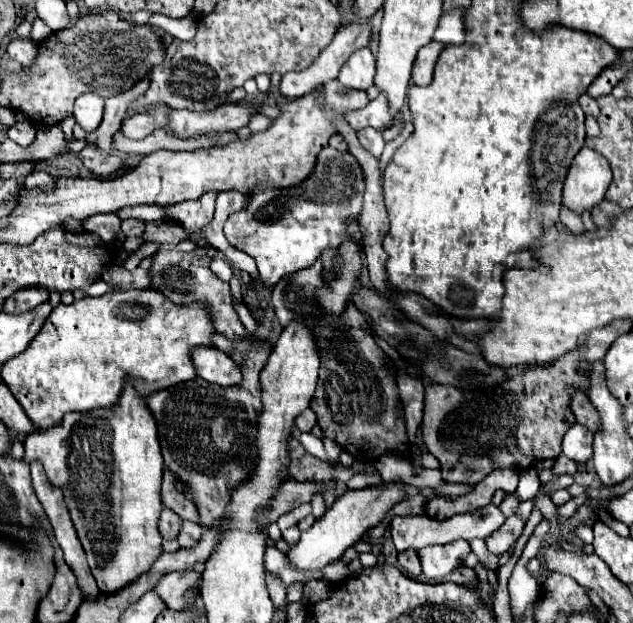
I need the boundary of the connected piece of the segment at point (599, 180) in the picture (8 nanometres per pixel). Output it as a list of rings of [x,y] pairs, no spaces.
[[[582,147],[574,157],[564,181],[564,207],[578,215],[582,215],[584,211],[592,211],[604,199],[610,179],[612,171],[608,161],[590,147]]]

